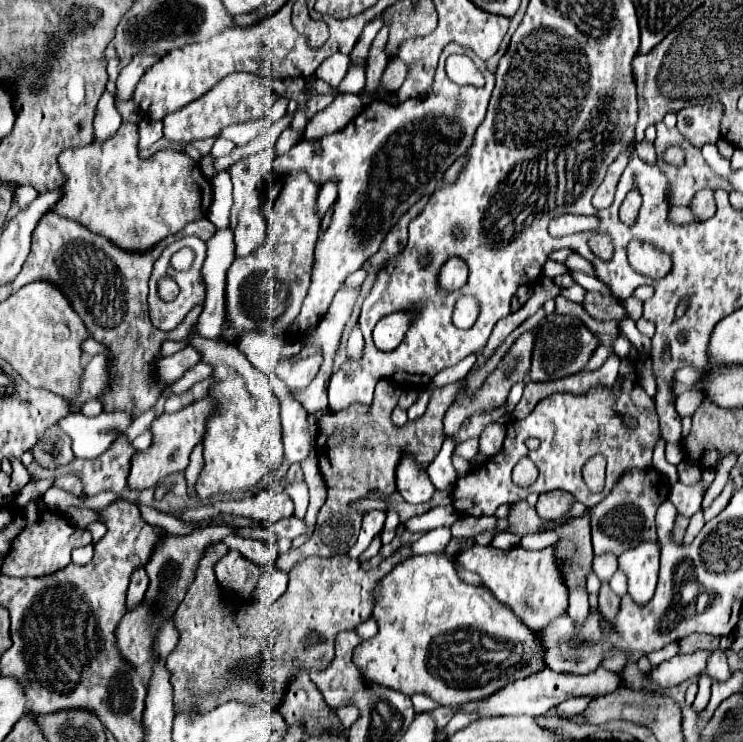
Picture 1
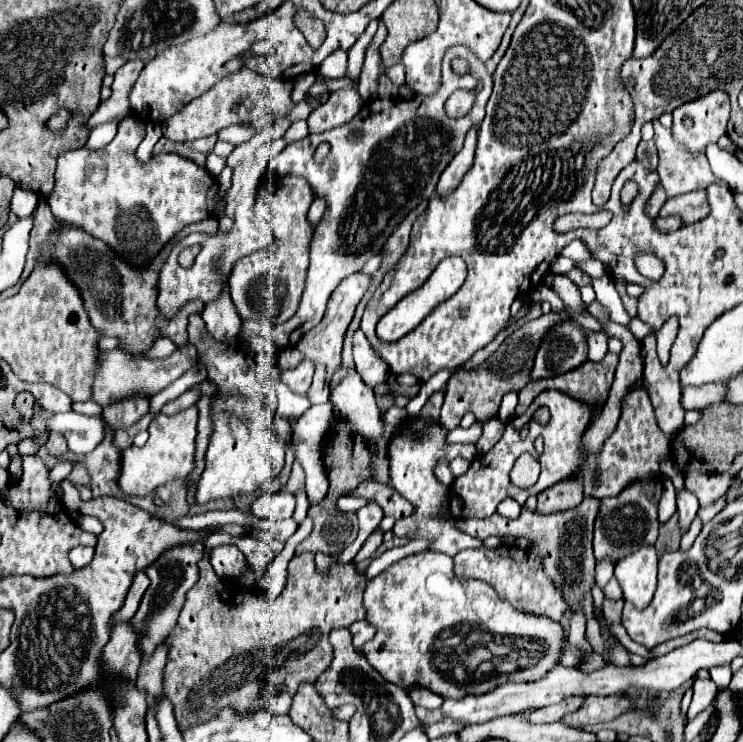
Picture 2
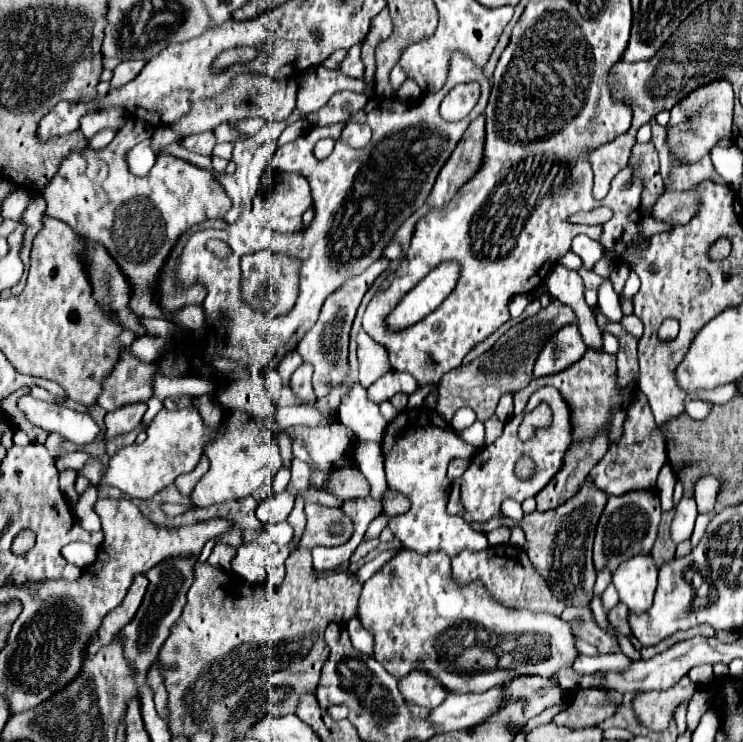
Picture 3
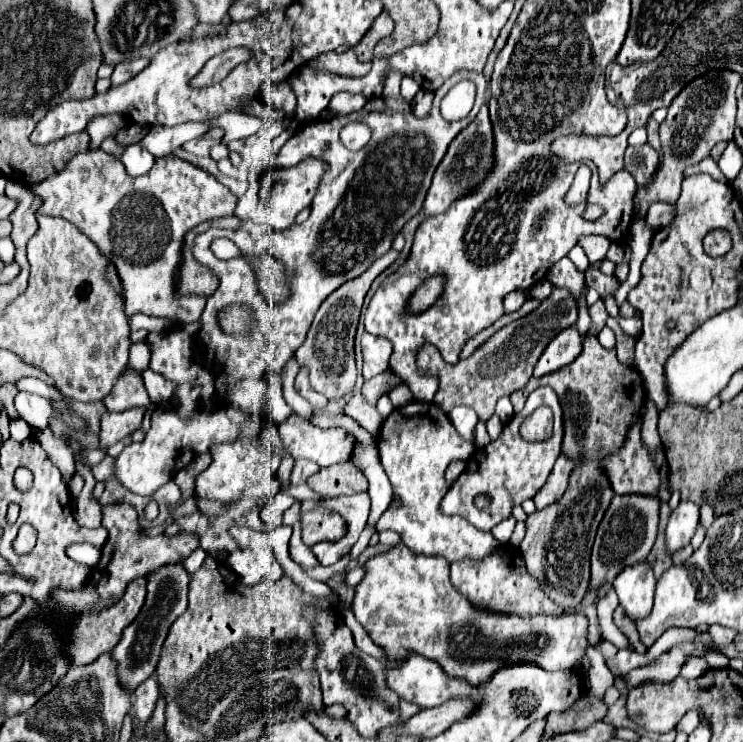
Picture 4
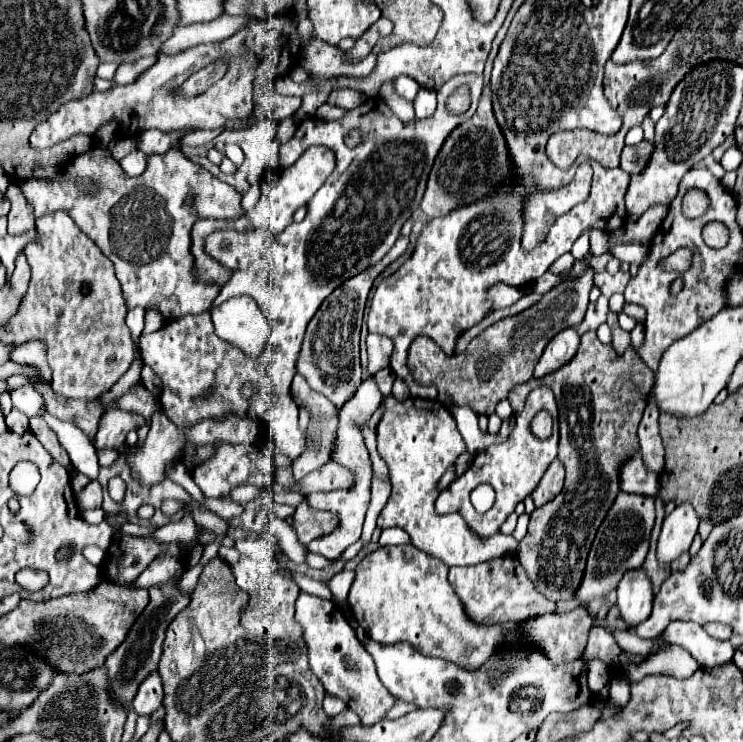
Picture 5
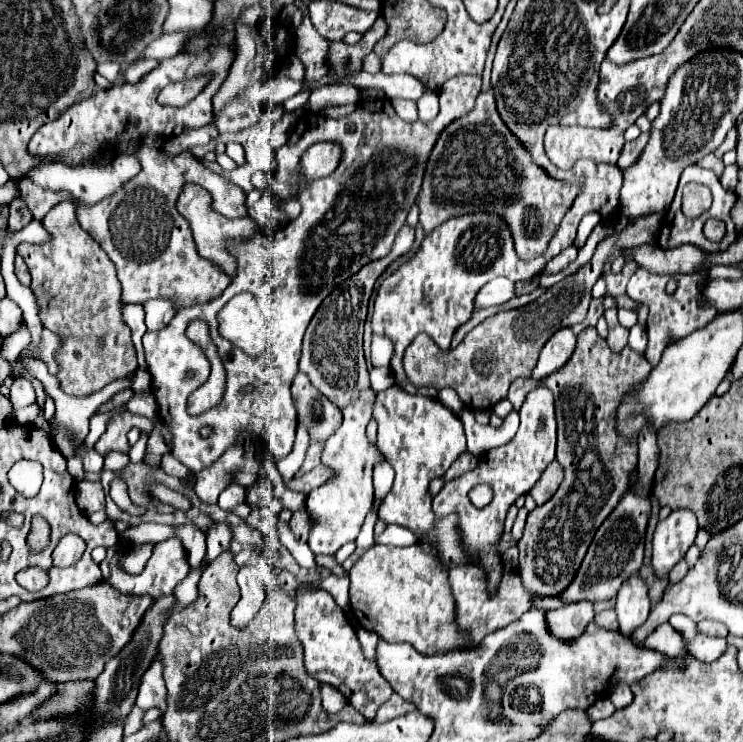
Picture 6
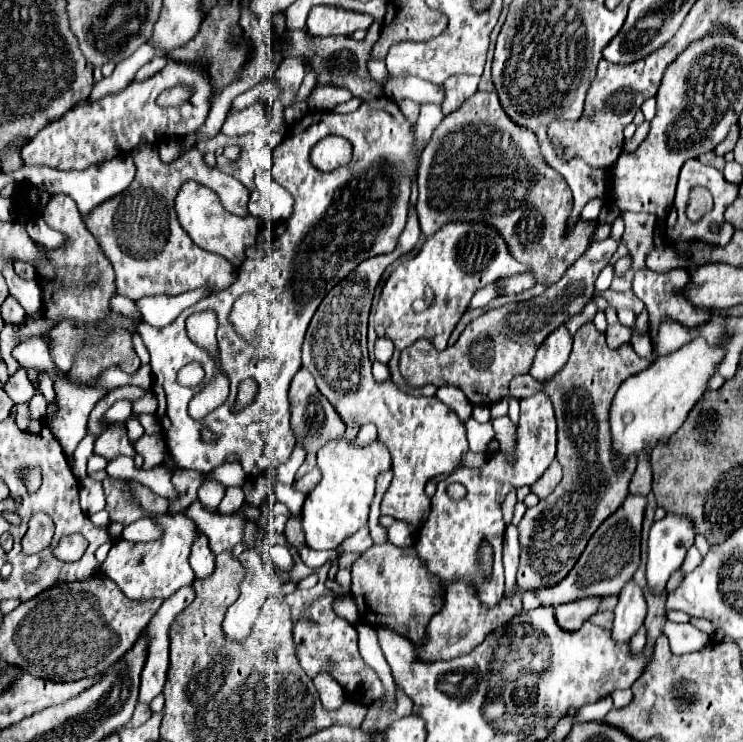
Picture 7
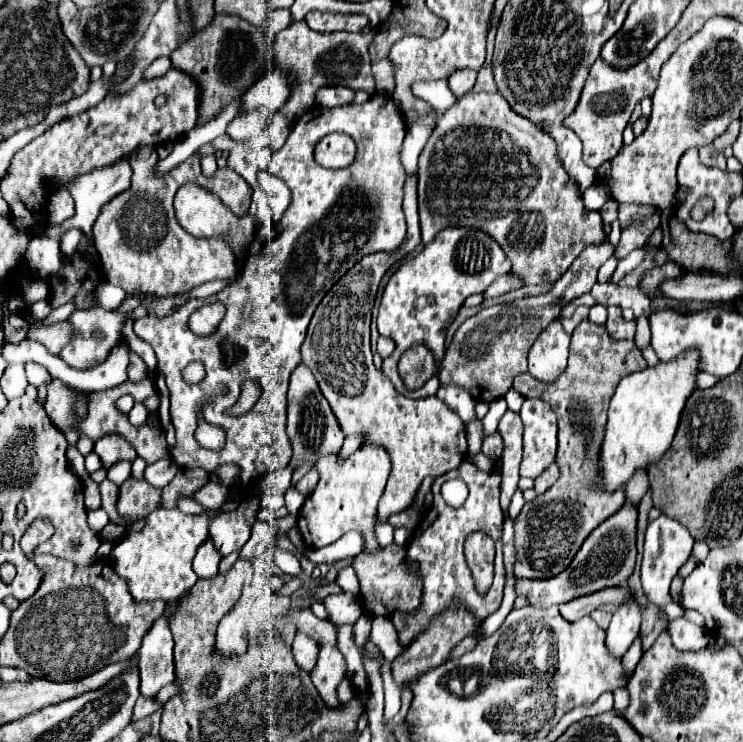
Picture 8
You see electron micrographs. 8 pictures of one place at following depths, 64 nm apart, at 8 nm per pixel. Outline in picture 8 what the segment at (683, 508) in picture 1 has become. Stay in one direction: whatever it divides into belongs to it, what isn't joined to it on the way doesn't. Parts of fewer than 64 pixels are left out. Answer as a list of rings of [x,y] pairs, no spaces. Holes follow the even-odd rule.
[[[660,516],[658,520],[652,520],[648,524],[646,542],[644,542],[644,558],[642,558],[642,586],[650,602],[662,606],[670,616],[678,614],[678,618],[683,615],[683,610],[672,602],[670,582],[678,574],[678,568],[688,560],[692,552],[692,544],[694,544],[694,538],[690,536],[688,528],[668,516]]]

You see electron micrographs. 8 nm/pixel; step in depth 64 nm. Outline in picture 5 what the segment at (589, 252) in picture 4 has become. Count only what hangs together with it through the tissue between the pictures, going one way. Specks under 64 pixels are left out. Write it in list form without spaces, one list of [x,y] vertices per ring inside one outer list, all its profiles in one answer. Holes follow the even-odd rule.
[[[600,230],[590,232],[590,254],[592,256],[602,256],[608,252],[608,234]]]

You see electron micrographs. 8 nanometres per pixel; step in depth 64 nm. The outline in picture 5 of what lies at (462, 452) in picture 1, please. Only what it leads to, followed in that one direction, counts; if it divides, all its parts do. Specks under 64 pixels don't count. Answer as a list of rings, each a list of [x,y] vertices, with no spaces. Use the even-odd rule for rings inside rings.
[[[394,396],[384,400],[384,414],[376,428],[378,432],[378,454],[386,462],[392,482],[392,496],[378,516],[378,528],[402,528],[408,532],[412,546],[444,560],[448,566],[480,564],[488,558],[498,558],[500,554],[510,554],[516,550],[518,542],[512,536],[494,534],[480,538],[464,522],[459,513],[440,515],[434,510],[434,502],[442,488],[438,486],[442,474],[456,462],[456,458],[466,452],[466,444],[456,428],[452,414],[436,406],[436,402],[408,398],[398,402]]]

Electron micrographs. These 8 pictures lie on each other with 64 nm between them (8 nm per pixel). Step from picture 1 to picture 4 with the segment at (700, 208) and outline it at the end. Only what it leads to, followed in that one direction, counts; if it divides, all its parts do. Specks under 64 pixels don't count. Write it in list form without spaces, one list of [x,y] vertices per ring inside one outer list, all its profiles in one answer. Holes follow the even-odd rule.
[[[654,202],[650,208],[648,208],[648,214],[646,214],[646,222],[658,230],[662,226],[668,226],[676,216],[676,206],[672,204],[666,204],[666,202]]]

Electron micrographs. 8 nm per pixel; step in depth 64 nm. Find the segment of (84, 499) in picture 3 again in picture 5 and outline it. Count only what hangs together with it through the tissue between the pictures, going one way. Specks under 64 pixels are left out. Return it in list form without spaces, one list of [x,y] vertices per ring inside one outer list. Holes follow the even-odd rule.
[[[46,414],[44,420],[54,428],[60,444],[68,450],[72,466],[76,468],[76,472],[86,474],[88,480],[94,482],[100,466],[98,466],[96,448],[92,446],[92,442],[78,428],[72,428],[72,424],[68,424],[68,422],[56,420],[52,414]],[[94,508],[94,510],[86,510],[82,512],[82,520],[88,524],[100,524],[105,520],[105,512],[102,508]]]

